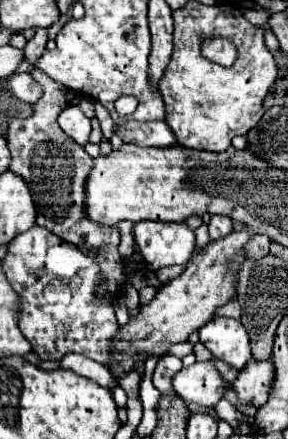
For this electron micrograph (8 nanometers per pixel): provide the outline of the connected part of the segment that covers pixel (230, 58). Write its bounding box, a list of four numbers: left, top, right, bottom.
[202,38,238,66]

